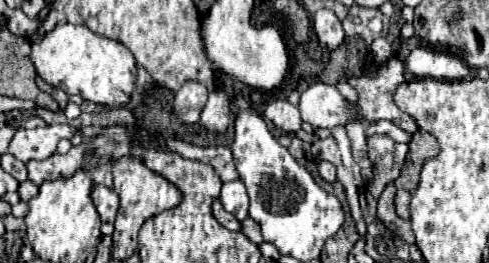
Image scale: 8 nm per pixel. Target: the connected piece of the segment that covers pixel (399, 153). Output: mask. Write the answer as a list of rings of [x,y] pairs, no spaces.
[[[371,136],[369,144],[369,160],[373,166],[373,182],[369,184],[369,192],[379,198],[383,188],[399,176],[399,170],[405,162],[405,154],[409,152],[407,144],[397,144],[387,136]]]

